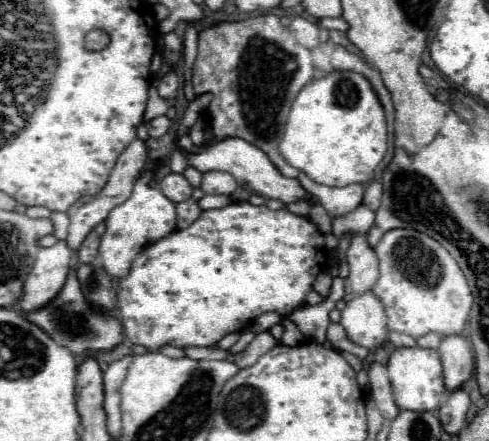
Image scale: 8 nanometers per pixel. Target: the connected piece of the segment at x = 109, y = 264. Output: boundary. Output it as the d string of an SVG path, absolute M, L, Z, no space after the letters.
M146 172L137 179L135 187L133 187L133 195L119 207L115 207L105 225L107 231L101 237L101 247L99 247L99 255L103 259L103 269L111 275L111 277L127 277L131 263L135 259L135 255L149 243L163 239L165 235L169 235L171 231L175 231L175 223L177 223L177 213L175 213L175 203L169 201L163 191L159 187L151 187L149 182L152 175Z

